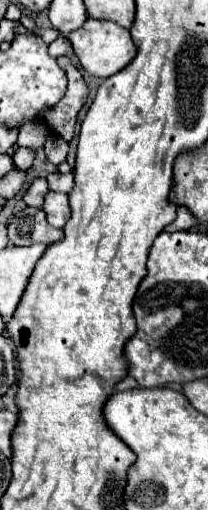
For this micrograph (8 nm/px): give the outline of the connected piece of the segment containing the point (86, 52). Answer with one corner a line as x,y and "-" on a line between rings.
87,19
75,33
69,33
67,39
73,45
75,55
81,61
81,67
95,75
95,77
109,77
119,73
123,67
127,67
133,57
137,55
137,47
131,39
129,29
123,29
121,25
115,25
113,21
99,21
99,19

